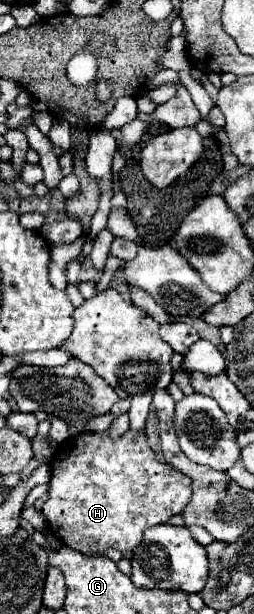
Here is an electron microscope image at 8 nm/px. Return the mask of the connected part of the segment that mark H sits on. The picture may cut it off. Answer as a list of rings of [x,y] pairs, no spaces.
[[[127,430],[125,434],[113,438],[105,432],[83,432],[79,436],[67,438],[55,450],[51,462],[49,498],[43,504],[43,514],[47,518],[49,530],[69,548],[85,556],[105,556],[105,550],[115,548],[119,552],[129,552],[139,546],[143,532],[151,526],[167,522],[171,516],[181,514],[189,504],[191,482],[179,470],[169,468],[167,462],[159,462],[151,450],[145,432],[137,434]]]

